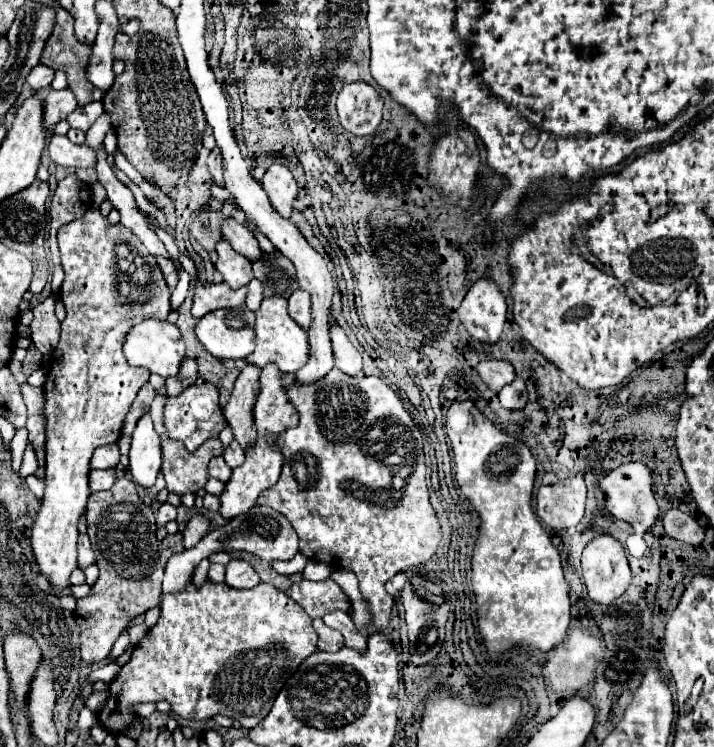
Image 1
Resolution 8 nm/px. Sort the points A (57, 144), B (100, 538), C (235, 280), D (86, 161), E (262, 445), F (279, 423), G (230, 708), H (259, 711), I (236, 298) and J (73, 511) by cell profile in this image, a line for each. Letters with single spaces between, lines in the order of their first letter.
A D
B
C
E F
G H
I
J

